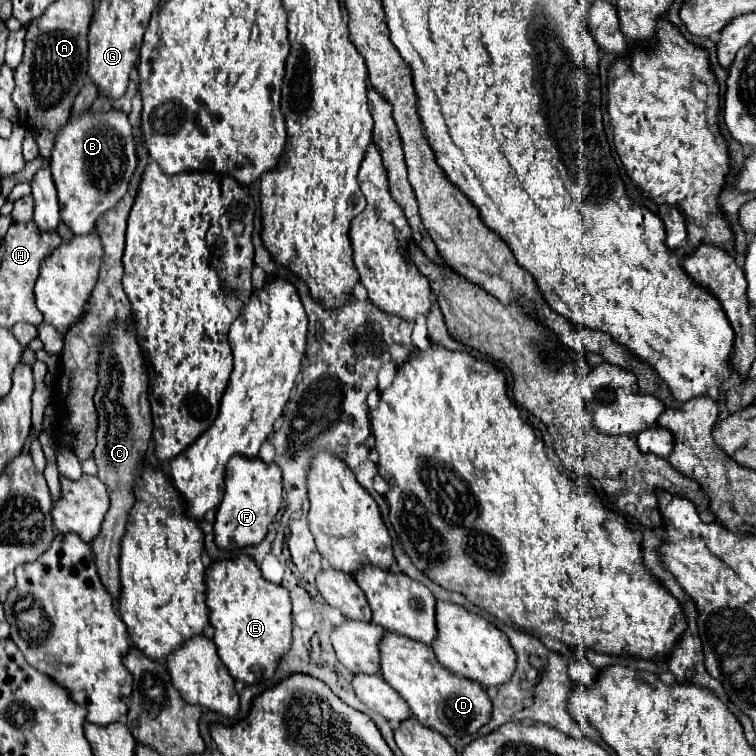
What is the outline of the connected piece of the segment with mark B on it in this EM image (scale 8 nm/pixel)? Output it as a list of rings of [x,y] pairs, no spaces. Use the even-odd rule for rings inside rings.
[[[110,110],[106,114],[84,112],[78,118],[70,118],[58,132],[50,156],[50,170],[58,190],[62,222],[76,236],[90,234],[96,220],[126,194],[136,162],[132,124],[126,114]]]

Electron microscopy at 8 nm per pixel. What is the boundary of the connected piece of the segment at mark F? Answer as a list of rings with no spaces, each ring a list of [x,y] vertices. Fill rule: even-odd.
[[[232,456],[226,468],[224,500],[218,506],[214,518],[216,546],[224,552],[234,552],[246,546],[260,544],[268,532],[268,524],[280,510],[280,502],[282,502],[282,474],[274,462],[264,464],[260,458],[244,460],[240,456]]]

